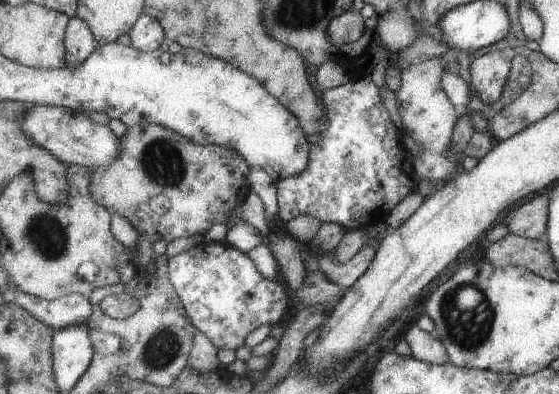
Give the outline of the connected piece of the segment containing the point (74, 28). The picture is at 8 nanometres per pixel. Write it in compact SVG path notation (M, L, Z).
M77 16L72 17L66 30L67 66L77 66L91 54L96 45L87 23Z

